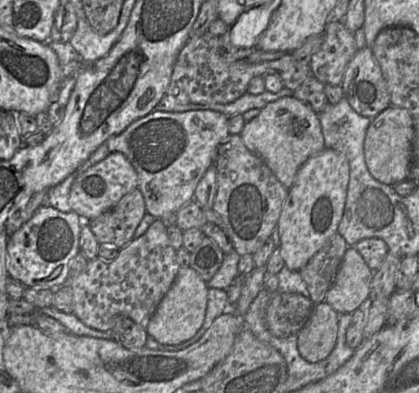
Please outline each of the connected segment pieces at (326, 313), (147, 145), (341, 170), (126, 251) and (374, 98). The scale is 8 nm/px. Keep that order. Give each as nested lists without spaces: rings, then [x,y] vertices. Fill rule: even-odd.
[[[326,301],[315,304],[298,334],[298,350],[310,363],[326,359],[334,350],[339,327],[339,313]]]
[[[213,110],[153,111],[105,144],[110,152],[122,153],[134,167],[146,213],[162,218],[194,200],[197,185],[207,169],[215,165],[219,147],[230,136],[228,121],[229,117]]]
[[[325,149],[298,170],[279,220],[280,252],[285,267],[300,272],[309,260],[338,232],[344,214],[349,183],[349,162],[341,152]]]
[[[155,219],[142,236],[121,248],[114,260],[96,257],[88,261],[81,273],[70,275],[65,285],[72,289],[73,314],[88,327],[103,332],[112,330],[119,315],[131,318],[146,329],[180,268],[167,228],[160,219]]]
[[[368,46],[349,62],[341,87],[350,106],[362,116],[373,119],[391,106],[381,67]]]

